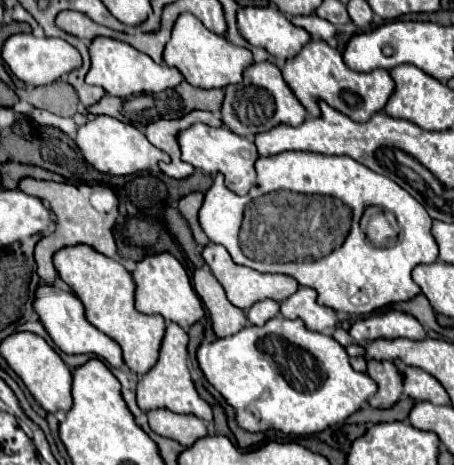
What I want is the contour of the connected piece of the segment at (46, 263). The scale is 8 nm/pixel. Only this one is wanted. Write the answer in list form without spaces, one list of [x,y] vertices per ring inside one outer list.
[[[24,178],[18,186],[22,192],[30,194],[30,196],[36,196],[40,198],[42,202],[50,204],[52,212],[56,214],[56,228],[54,232],[48,236],[48,238],[42,238],[38,244],[36,244],[36,252],[34,252],[34,258],[36,258],[36,264],[38,264],[38,276],[44,284],[48,286],[54,286],[56,284],[56,278],[58,278],[58,272],[52,264],[52,256],[66,248],[66,246],[76,246],[76,244],[86,244],[90,248],[94,248],[96,252],[104,254],[104,256],[110,256],[114,258],[116,256],[116,242],[114,242],[114,234],[112,234],[112,228],[116,224],[116,216],[118,216],[118,210],[116,210],[116,202],[114,202],[114,208],[108,210],[108,212],[102,212],[102,210],[96,210],[90,202],[90,196],[94,192],[92,186],[86,186],[86,184],[68,184],[68,182],[44,182],[44,180],[34,180],[34,178]]]

